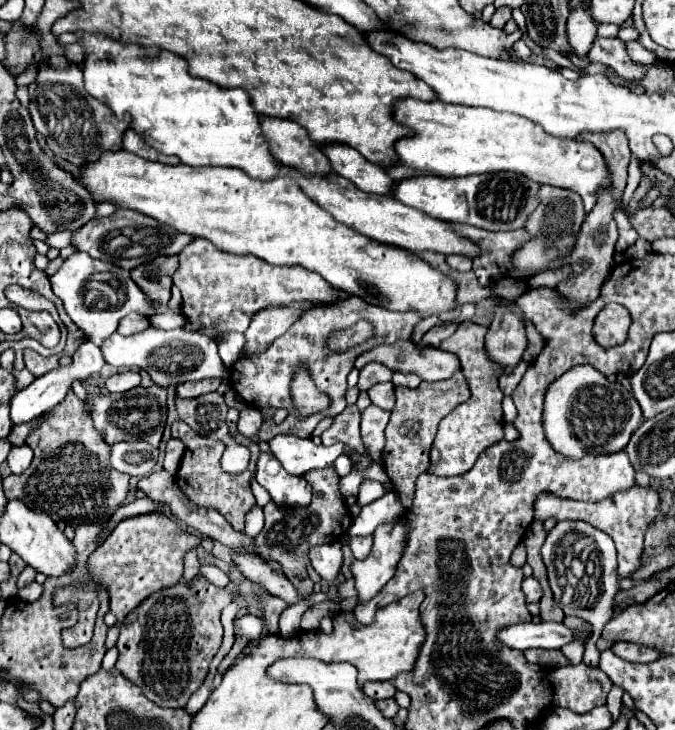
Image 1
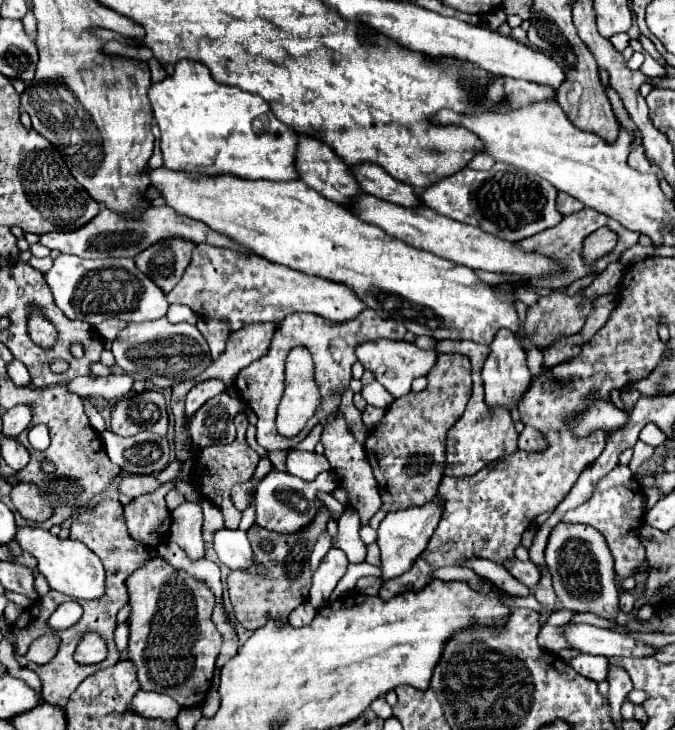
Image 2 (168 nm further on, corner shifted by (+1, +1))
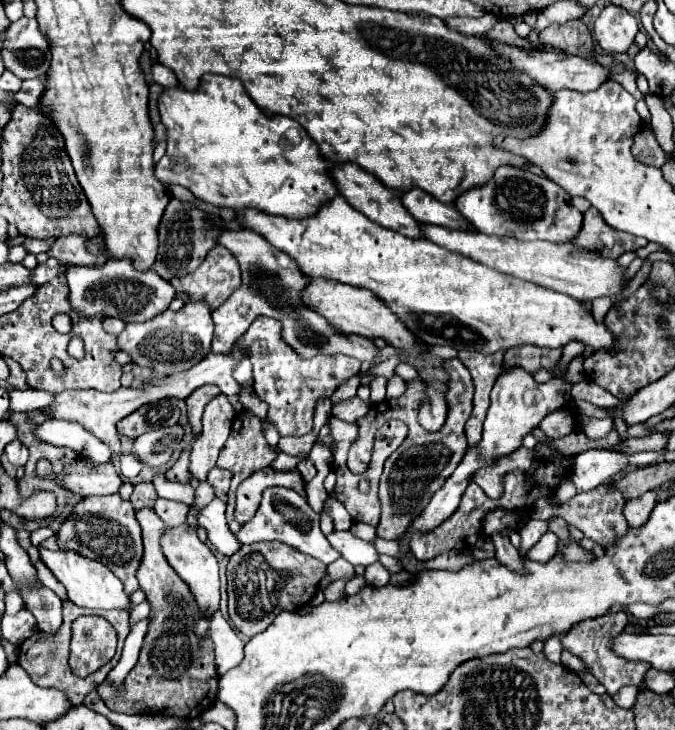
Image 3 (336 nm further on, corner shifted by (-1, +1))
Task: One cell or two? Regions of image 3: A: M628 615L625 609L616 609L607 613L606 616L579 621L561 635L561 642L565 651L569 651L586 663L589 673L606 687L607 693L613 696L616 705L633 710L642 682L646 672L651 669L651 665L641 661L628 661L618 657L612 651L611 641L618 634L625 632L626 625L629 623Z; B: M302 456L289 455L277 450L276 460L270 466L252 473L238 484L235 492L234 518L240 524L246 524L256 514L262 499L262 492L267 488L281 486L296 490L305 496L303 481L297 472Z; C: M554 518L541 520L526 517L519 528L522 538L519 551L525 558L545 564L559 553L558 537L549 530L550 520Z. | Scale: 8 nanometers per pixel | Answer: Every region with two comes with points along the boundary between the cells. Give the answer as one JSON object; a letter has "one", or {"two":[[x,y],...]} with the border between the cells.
{"A":{"two":[[640,688],[628,684],[612,695]]},"B":{"two":[[269,466],[279,470],[296,470]]},"C":{"two":[[549,530],[545,531],[538,538],[524,556]]}}

